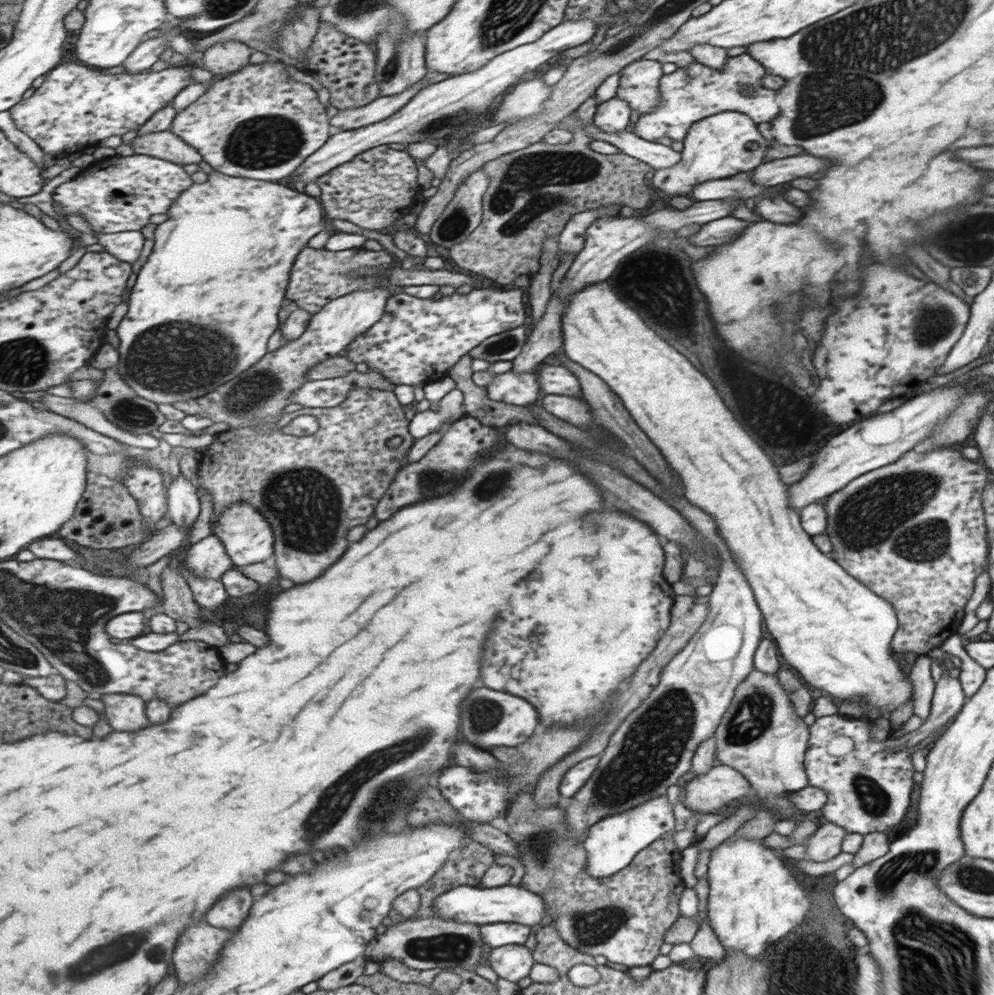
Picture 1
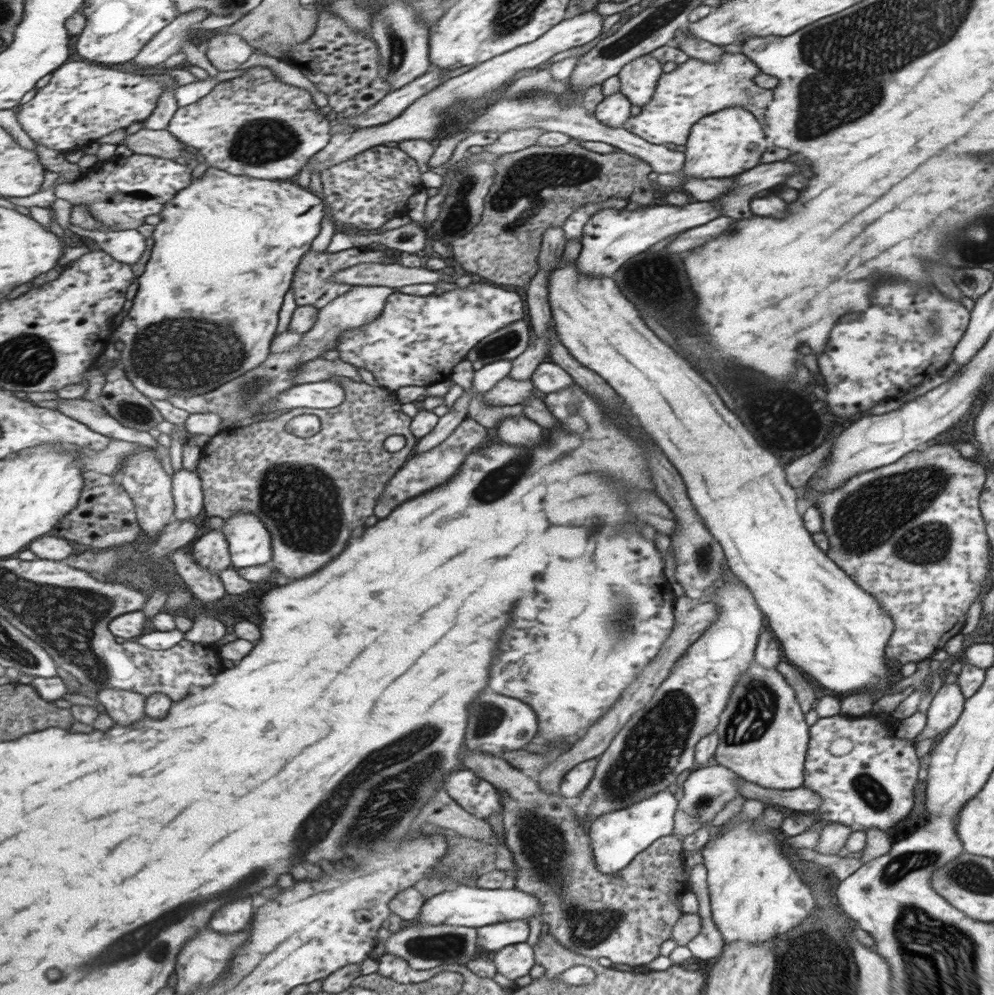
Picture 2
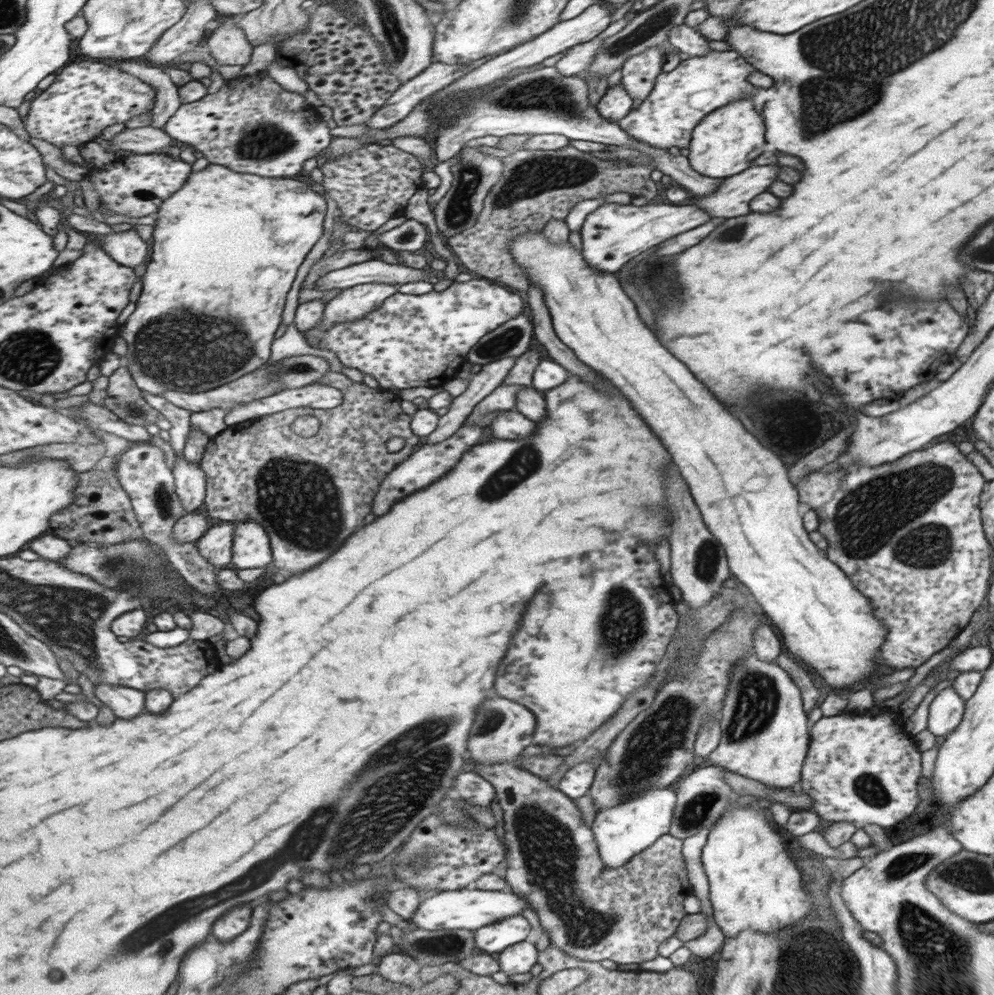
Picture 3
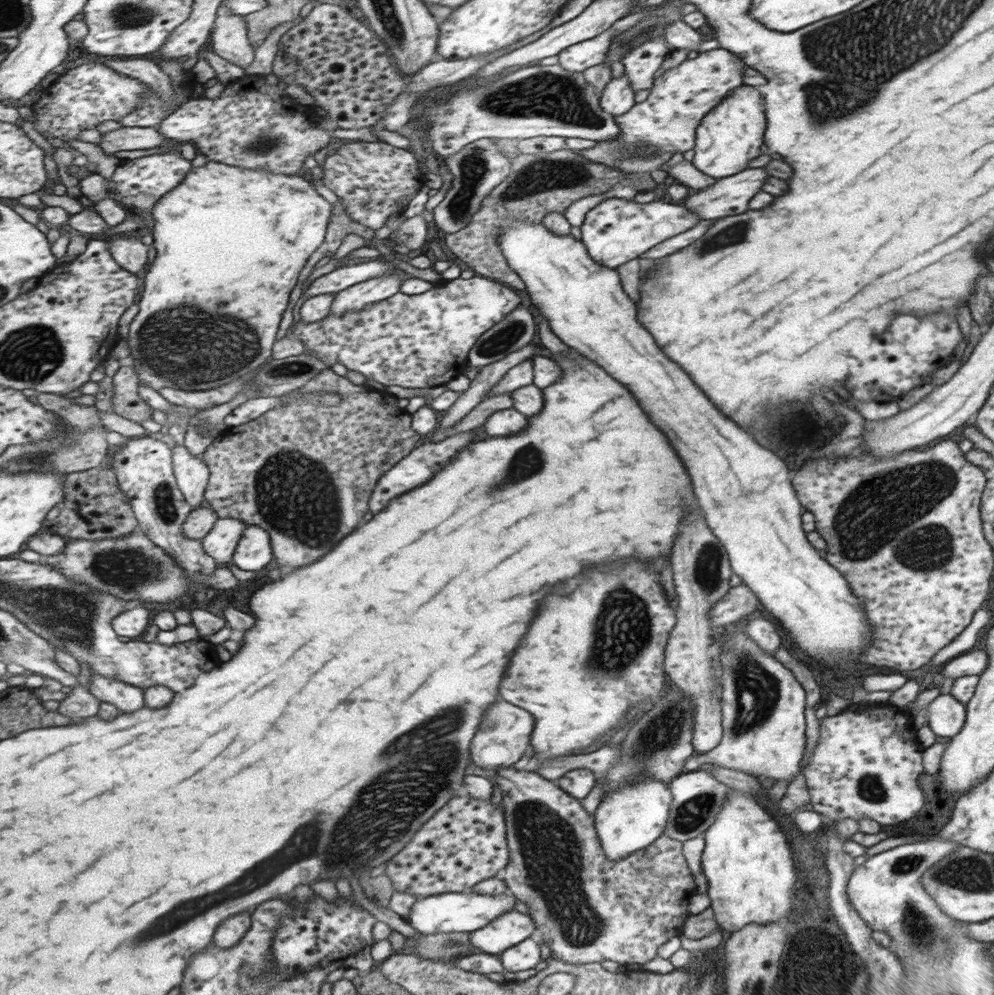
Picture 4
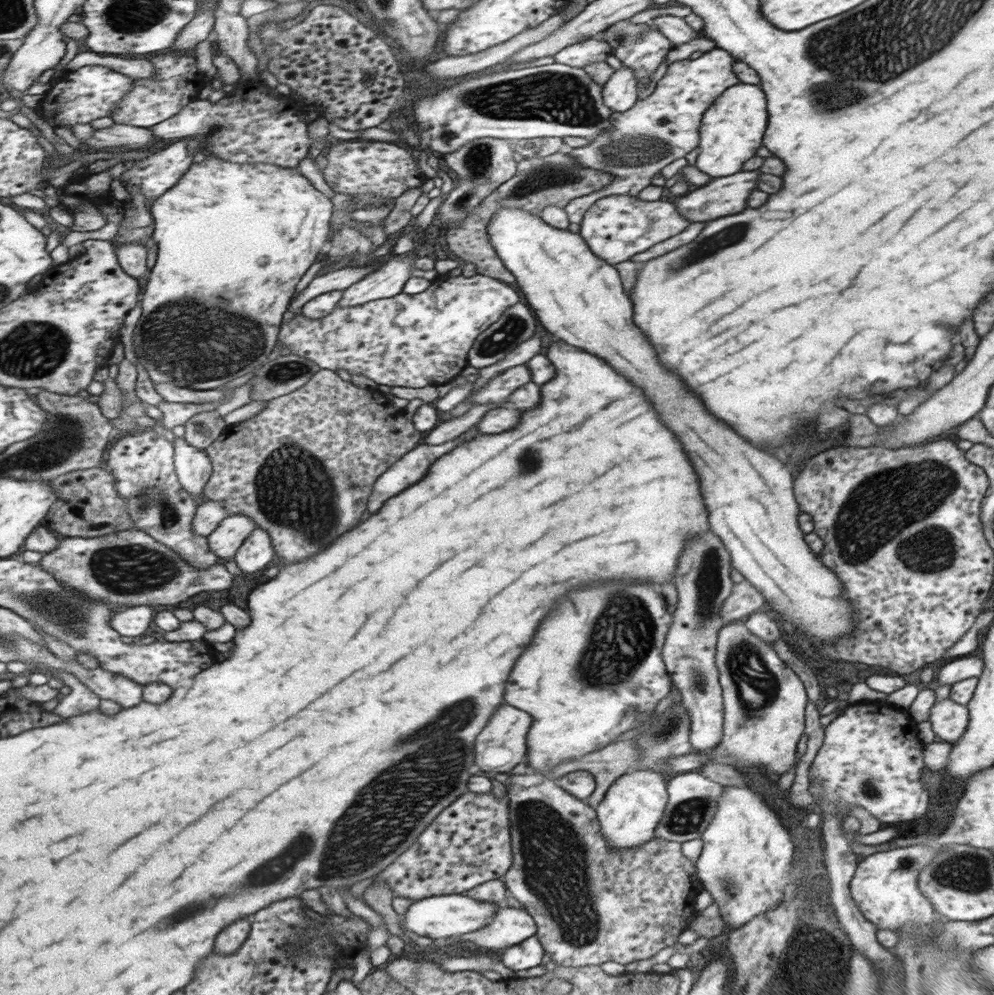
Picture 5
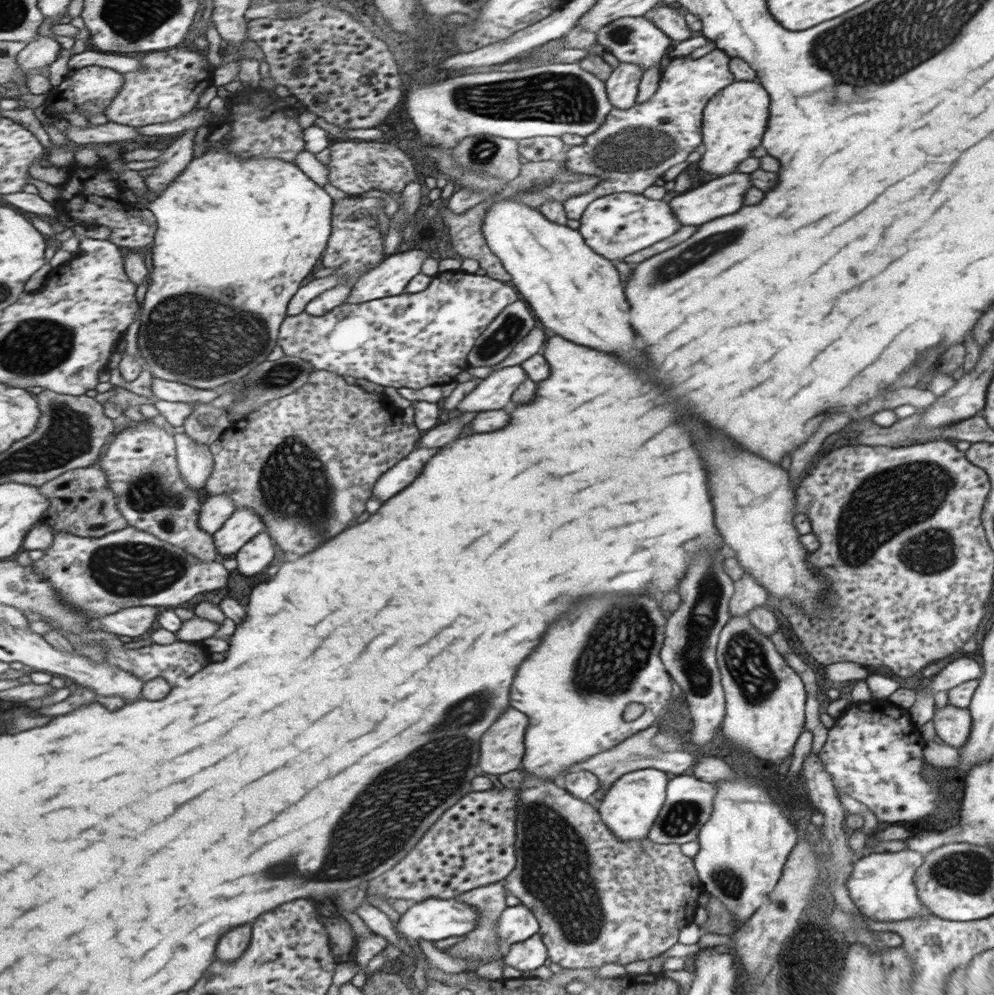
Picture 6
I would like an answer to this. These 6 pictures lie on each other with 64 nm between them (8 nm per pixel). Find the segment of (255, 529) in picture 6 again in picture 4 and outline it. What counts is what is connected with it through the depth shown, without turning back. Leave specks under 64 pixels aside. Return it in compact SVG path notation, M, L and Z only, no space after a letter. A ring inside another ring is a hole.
M219 519L213 530L203 538L205 550L216 558L220 566L231 563L248 524L241 519Z

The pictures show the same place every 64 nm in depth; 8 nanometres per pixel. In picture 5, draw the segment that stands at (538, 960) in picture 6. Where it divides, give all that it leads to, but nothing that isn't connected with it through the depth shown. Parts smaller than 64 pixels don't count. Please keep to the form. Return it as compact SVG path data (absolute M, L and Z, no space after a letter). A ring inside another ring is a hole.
M531 936L527 940L498 953L497 957L505 968L514 972L539 966L541 958L543 958L543 950L541 944L537 942L537 936Z

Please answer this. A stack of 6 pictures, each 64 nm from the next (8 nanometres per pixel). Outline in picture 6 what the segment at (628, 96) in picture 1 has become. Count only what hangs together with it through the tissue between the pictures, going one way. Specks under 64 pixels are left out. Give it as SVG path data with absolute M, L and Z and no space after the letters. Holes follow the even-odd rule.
M644 16L616 18L601 25L594 33L596 34L594 42L600 44L605 51L611 53L619 63L635 63L643 71L651 68L653 64L657 64L659 58L671 46L671 40L669 40L668 35Z

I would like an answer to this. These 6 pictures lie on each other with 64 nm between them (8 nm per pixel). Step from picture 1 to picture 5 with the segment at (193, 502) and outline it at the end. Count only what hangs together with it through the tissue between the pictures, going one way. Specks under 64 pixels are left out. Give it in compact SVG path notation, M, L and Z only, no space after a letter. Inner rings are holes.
M176 437L176 474L186 491L192 494L192 497L204 494L204 488L207 486L209 479L213 475L213 462L206 449L196 449L189 441L183 437Z

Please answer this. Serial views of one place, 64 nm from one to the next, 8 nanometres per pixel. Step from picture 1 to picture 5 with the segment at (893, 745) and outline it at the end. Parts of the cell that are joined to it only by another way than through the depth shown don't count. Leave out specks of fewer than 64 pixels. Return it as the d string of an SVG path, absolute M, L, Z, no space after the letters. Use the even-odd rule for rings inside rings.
M946 698L933 704L927 720L932 731L941 740L953 744L965 732L968 710L966 705L955 704L951 699Z

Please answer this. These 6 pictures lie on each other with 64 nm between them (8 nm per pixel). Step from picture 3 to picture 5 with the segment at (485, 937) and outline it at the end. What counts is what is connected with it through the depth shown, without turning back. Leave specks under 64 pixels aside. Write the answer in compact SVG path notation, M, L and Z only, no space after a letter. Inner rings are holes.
M510 903L501 906L493 914L488 924L472 933L460 934L447 941L461 941L468 945L484 948L491 954L519 944L536 934L536 923L520 905Z

